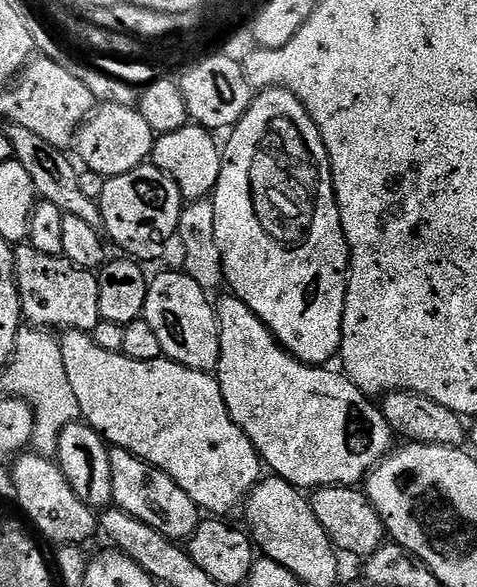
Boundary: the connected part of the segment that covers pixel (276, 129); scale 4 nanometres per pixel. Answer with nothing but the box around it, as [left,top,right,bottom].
[213,87,351,365]

